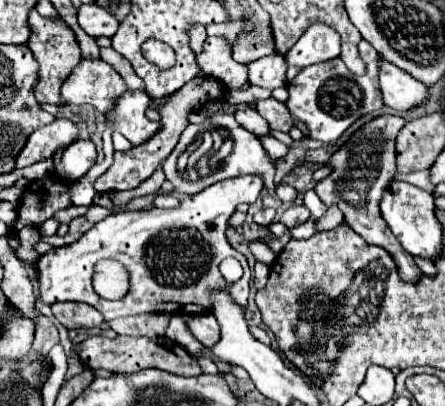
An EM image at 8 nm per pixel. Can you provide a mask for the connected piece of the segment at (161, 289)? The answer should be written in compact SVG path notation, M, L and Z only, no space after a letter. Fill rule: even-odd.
M239 175L237 179L219 181L201 193L187 197L175 209L141 209L111 213L99 221L93 229L81 235L79 241L51 249L35 263L39 279L39 299L47 305L57 301L81 301L101 311L105 321L117 317L151 313L159 303L167 305L169 313L205 313L209 311L207 289L229 289L231 297L239 305L248 304L251 271L241 253L237 253L225 239L229 217L239 203L253 203L263 189L261 175ZM225 257L235 257L243 265L243 277L233 285L227 285L219 271L219 263ZM101 259L113 259L129 271L129 291L119 301L107 301L99 297L91 285L95 263Z

